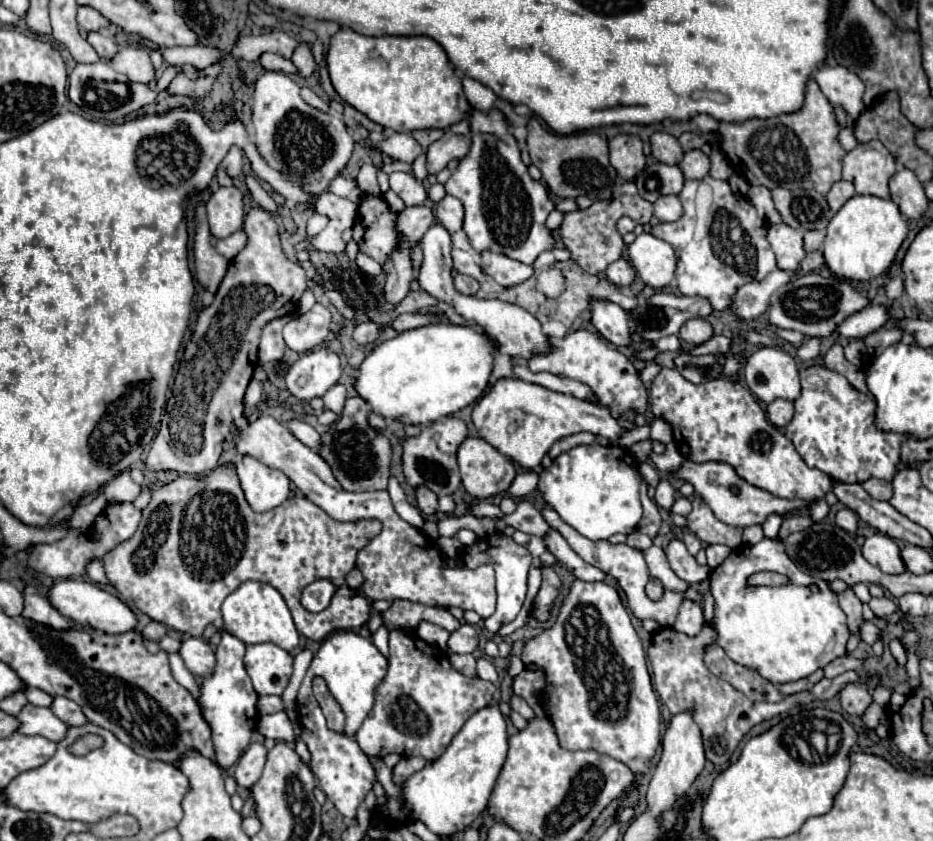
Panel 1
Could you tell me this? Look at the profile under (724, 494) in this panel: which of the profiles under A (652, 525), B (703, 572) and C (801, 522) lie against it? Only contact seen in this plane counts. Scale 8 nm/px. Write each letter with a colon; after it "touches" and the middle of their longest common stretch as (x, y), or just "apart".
A: apart
B: apart
C: touches (791, 512)

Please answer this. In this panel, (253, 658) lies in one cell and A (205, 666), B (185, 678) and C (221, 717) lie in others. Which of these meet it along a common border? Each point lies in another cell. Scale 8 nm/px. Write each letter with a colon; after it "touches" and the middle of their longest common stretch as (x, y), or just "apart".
A: apart
B: apart
C: touches (248, 673)

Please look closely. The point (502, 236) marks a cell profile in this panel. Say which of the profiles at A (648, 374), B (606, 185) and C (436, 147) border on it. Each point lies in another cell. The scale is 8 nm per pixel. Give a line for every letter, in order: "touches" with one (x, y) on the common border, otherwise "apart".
A: apart
B: touches (548, 189)
C: touches (469, 147)

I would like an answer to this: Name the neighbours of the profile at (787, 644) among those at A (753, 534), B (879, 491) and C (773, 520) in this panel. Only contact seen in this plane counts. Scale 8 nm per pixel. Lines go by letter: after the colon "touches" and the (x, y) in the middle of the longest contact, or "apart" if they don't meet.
A: touches (754, 543)
B: apart
C: touches (770, 538)

